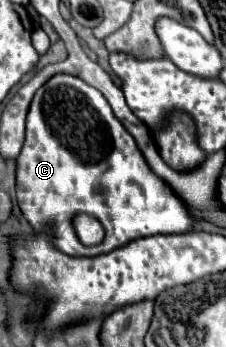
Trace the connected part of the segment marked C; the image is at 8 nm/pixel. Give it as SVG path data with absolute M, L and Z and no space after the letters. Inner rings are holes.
M70 74L52 76L34 94L26 118L26 140L20 156L16 158L16 198L30 226L36 232L50 230L54 248L68 256L108 254L136 238L154 234L182 234L200 222L192 218L182 200L176 198L176 194L158 176L154 176L154 172L150 172L134 138L114 116L106 98L96 88ZM80 212L94 216L104 226L106 236L98 246L88 248L78 242L72 228L72 218Z

